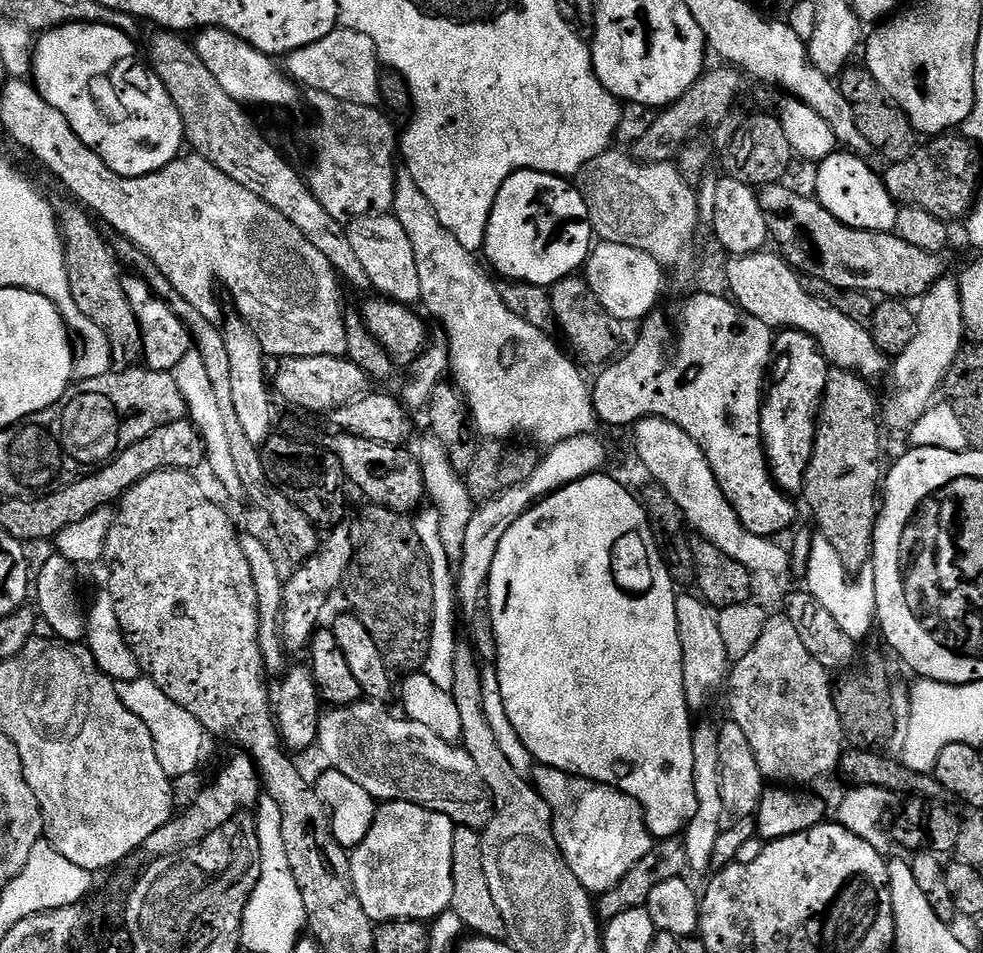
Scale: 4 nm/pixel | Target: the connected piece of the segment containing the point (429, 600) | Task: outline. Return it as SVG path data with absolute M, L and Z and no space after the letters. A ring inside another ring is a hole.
M369 503L368 508L364 508L360 512L360 517L357 518L356 524L351 525L352 530L352 546L354 549L354 559L351 569L346 577L346 589L348 588L348 604L353 613L359 616L362 626L366 626L366 630L370 630L370 638L374 638L374 642L378 642L378 650L382 654L382 658L388 663L389 669L400 671L400 674L411 674L419 672L423 669L426 662L426 654L430 654L430 634L432 633L432 618L436 615L434 610L434 582L430 579L432 575L431 564L428 561L428 556L425 554L422 542L416 533L415 523L405 513L395 512L394 510L386 510L382 506ZM385 588L388 592L393 592L396 597L388 596L385 600L359 600L360 595L368 596L371 592L380 592Z

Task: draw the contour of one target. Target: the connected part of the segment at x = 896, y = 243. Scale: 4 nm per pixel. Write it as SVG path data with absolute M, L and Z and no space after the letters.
M787 183L766 184L759 189L758 195L762 214L766 218L771 239L776 240L775 247L779 255L787 260L790 267L804 276L813 276L822 282L830 282L830 286L849 288L855 292L867 292L880 298L922 298L934 287L939 280L945 279L948 264L938 252L918 250L918 246L910 246L910 242L902 242L902 238L892 232L871 232L858 230L838 222L830 210L820 205L819 200L811 195L803 196L792 188L787 188Z

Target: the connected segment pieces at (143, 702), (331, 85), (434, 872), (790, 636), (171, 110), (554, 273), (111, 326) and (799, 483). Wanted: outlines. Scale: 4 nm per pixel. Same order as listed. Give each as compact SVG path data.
M141 678L119 682L116 689L127 708L138 714L142 722L146 722L146 730L150 730L154 738L154 750L158 750L158 763L162 770L166 770L166 774L173 778L190 775L200 764L200 751L203 750L206 739L204 727L198 722L198 718L178 706L178 702L166 698L166 694L162 694L162 690L153 680Z
M338 26L326 34L326 38L289 52L283 57L282 68L297 85L305 84L313 93L330 94L333 98L342 98L342 102L354 102L358 106L375 108L380 104L382 65L374 42L370 42L366 34Z
M405 800L385 801L377 807L366 838L350 854L355 893L362 910L373 923L392 920L430 922L451 907L455 827L444 814Z
M784 614L769 615L765 630L750 654L731 665L726 681L728 708L732 711L730 720L737 723L749 739L765 781L780 786L804 786L800 784L808 784L827 772L837 771L841 756L846 751L846 737L832 697L834 680L828 676L831 676L829 669L823 668L818 658L806 650L798 630L794 630Z
M63 24L35 41L32 58L31 75L42 98L119 176L154 174L181 155L186 144L178 106L136 53L136 43L105 24Z
M516 172L506 178L502 190L498 190L498 198L490 210L486 226L482 256L493 269L496 267L504 275L505 281L548 288L567 276L579 273L587 265L593 247L592 223L586 202L575 183L562 176L551 176L548 172Z
M71 203L58 208L58 223L64 237L64 257L68 259L70 294L78 310L108 335L113 365L135 365L144 355L142 334L138 318L134 318L134 310L130 310L130 302L126 302L126 294L122 290L121 265L109 241L104 241L103 234L96 229L97 221L79 203Z
M791 330L775 333L770 371L760 401L760 429L772 480L785 494L804 491L804 479L814 450L820 402L824 399L829 367L828 359L810 334Z

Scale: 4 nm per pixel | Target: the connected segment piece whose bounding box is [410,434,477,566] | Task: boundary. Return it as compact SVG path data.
M425 434L413 435L410 440L410 451L422 470L425 497L435 508L438 518L438 534L442 534L442 546L446 546L446 558L452 566L459 565L464 558L466 546L466 529L470 527L470 518L474 518L477 505L474 503L467 483L462 479L461 473L450 466L450 457L446 454L446 446L437 436Z

